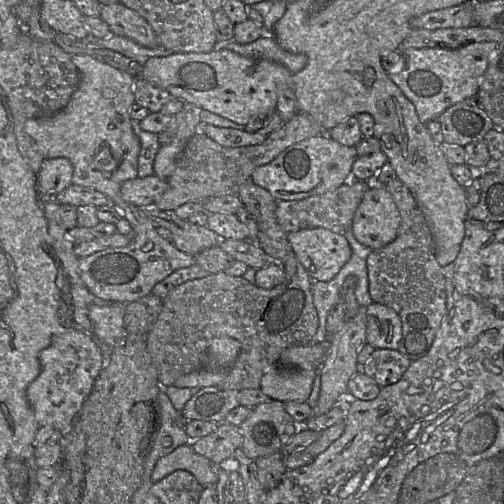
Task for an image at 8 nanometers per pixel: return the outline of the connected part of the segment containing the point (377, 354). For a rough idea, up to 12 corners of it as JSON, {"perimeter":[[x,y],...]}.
{"perimeter":[[375,349],[360,371],[380,387],[398,382],[411,360]]}

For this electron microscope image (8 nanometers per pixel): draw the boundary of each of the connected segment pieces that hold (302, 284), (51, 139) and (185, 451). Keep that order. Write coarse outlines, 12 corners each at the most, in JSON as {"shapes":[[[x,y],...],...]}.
{"shapes":[[[292,253],[264,289],[223,272],[162,299],[147,333],[161,387],[216,337],[241,350],[216,387],[259,388],[319,327]],[[74,54],[68,104],[26,119],[43,159],[71,162],[74,184],[120,194],[138,177],[136,78]],[[182,445],[157,461],[155,483],[185,470],[203,486],[218,481],[215,466]]]}

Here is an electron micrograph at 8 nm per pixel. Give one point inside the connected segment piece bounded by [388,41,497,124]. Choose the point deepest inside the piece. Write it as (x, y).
(434, 79)

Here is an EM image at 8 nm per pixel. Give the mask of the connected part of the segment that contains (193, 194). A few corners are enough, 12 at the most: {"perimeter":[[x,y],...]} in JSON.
{"perimeter":[[300,113],[262,144],[187,140],[153,207],[237,195],[256,168],[327,131]]}

